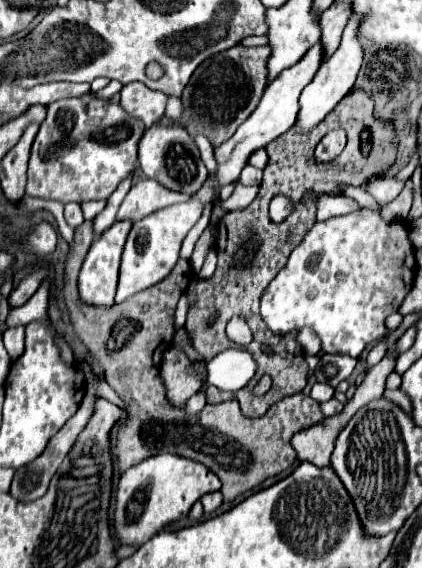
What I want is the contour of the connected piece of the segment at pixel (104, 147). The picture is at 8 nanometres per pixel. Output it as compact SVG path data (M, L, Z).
M94 93L60 99L46 107L46 119L32 143L26 195L60 203L108 199L116 187L138 169L136 143L146 127L130 117L118 103L98 99Z

